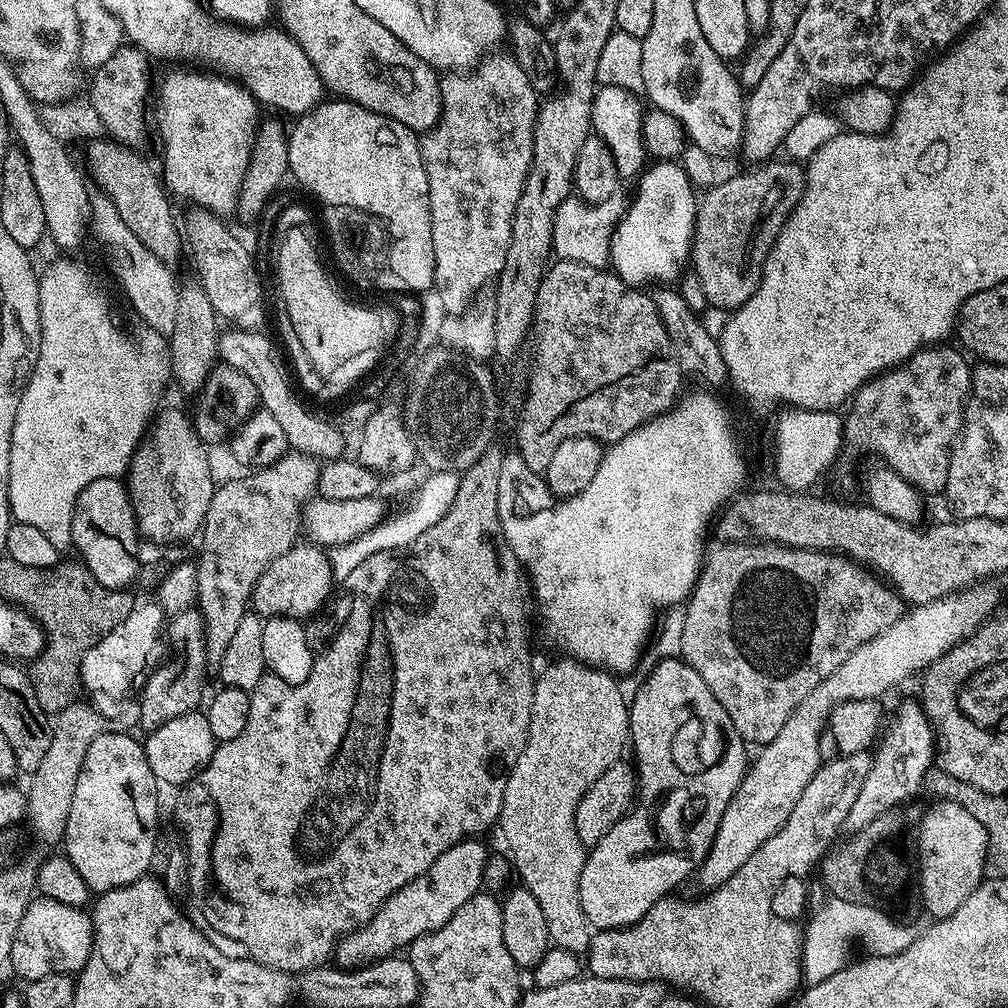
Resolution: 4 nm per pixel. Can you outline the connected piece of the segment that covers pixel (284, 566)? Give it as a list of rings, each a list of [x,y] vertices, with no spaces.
[[[297,542],[290,550],[286,550],[286,554],[274,558],[274,562],[270,562],[270,566],[266,566],[266,570],[260,575],[252,590],[250,608],[255,615],[261,618],[289,616],[304,622],[307,621],[307,616],[314,615],[327,602],[328,595],[332,592],[332,584],[334,585],[332,563],[325,549],[311,542]]]

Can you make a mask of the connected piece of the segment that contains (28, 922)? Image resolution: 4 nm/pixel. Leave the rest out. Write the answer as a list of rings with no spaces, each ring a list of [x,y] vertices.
[[[40,896],[33,899],[24,911],[14,938],[10,968],[11,971],[16,971],[24,982],[46,978],[46,974],[51,972],[78,974],[86,966],[91,953],[91,915],[84,908],[66,906],[48,896]]]

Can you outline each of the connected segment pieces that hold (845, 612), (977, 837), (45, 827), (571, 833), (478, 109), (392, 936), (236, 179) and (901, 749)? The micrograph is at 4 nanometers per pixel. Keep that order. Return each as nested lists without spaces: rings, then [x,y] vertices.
[[[724,542],[707,553],[696,587],[683,609],[679,655],[702,674],[710,694],[730,714],[734,730],[749,745],[763,746],[782,730],[786,718],[862,642],[894,626],[906,611],[895,588],[864,565],[835,552],[811,552],[771,542]]]
[[[940,800],[920,820],[920,837],[914,840],[920,847],[918,856],[918,892],[924,895],[924,908],[936,920],[944,920],[986,879],[988,866],[988,835],[960,804]]]
[[[81,702],[67,704],[55,717],[52,730],[52,741],[46,756],[39,763],[38,770],[30,776],[26,787],[26,825],[40,840],[48,844],[59,845],[64,839],[66,818],[70,814],[70,802],[74,798],[74,786],[78,782],[78,774],[82,762],[86,758],[86,750],[94,738],[103,732],[131,729],[134,716],[124,712],[121,716],[99,716],[96,712],[88,712]]]
[[[571,658],[563,659],[564,660],[554,661],[544,673],[539,673],[539,675],[536,676],[534,702],[532,703],[532,713],[530,714],[530,730],[528,731],[526,746],[522,750],[522,754],[518,754],[514,766],[508,772],[506,790],[504,791],[502,806],[500,807],[498,828],[504,831],[504,840],[508,843],[509,853],[507,852],[507,855],[514,865],[515,875],[516,872],[520,875],[519,883],[523,885],[523,887],[528,888],[530,894],[538,900],[538,905],[540,905],[542,913],[546,916],[546,926],[549,927],[551,943],[555,945],[555,947],[565,948],[566,950],[580,954],[588,947],[590,925],[580,905],[580,875],[582,874],[582,866],[584,865],[586,846],[578,838],[578,830],[574,830],[574,814],[576,813],[578,802],[586,794],[586,790],[591,784],[595,782],[614,761],[621,759],[623,752],[620,751],[626,748],[630,740],[628,734],[628,709],[630,706],[626,702],[622,702],[622,697],[619,694],[619,679],[617,679],[613,673],[603,668],[593,668],[592,665],[584,664],[580,660]]]
[[[496,54],[485,55],[471,74],[448,74],[441,79],[440,121],[419,137],[430,194],[430,238],[434,238],[436,275],[434,288],[442,294],[449,316],[465,313],[478,294],[483,293],[480,291],[488,283],[489,287],[506,266],[512,219],[524,193],[534,154],[536,113],[541,105],[538,93],[515,56],[492,55]]]
[[[480,838],[460,840],[450,846],[446,854],[438,854],[430,870],[399,888],[381,904],[368,923],[361,924],[355,932],[349,932],[337,943],[334,949],[335,963],[345,970],[351,970],[383,960],[385,956],[399,953],[419,936],[438,930],[443,924],[450,922],[458,906],[462,906],[481,891],[485,883],[484,870],[490,859],[490,852],[482,841]]]
[[[176,66],[173,72],[168,72],[160,80],[160,85],[154,88],[154,108],[156,104],[156,132],[160,135],[160,140],[164,143],[164,172],[162,168],[162,183],[173,197],[185,196],[190,203],[197,209],[211,210],[216,214],[225,214],[224,212],[235,213],[238,208],[240,198],[240,188],[244,185],[244,175],[248,169],[248,163],[252,157],[252,149],[256,147],[258,139],[258,127],[256,123],[260,120],[261,105],[248,92],[243,84],[219,74],[213,74],[208,70],[193,70],[188,66]]]
[[[919,703],[906,705],[904,712],[897,714],[896,724],[889,730],[887,727],[875,749],[870,774],[866,774],[862,791],[854,801],[854,806],[850,806],[850,814],[843,826],[845,833],[861,832],[870,821],[884,812],[893,811],[903,800],[910,799],[916,791],[919,793],[924,776],[928,769],[933,767],[934,733],[923,707]]]

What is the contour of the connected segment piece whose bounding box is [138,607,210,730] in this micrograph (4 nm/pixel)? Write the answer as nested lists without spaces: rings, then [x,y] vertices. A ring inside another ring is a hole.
[[[190,607],[182,613],[173,615],[167,621],[166,636],[169,641],[172,639],[176,643],[176,653],[173,654],[172,661],[169,664],[161,663],[153,667],[139,689],[141,692],[138,724],[141,724],[144,730],[157,728],[166,722],[171,722],[173,718],[199,709],[205,699],[204,671],[209,671],[210,665],[208,651],[204,645],[204,619],[200,611]]]

